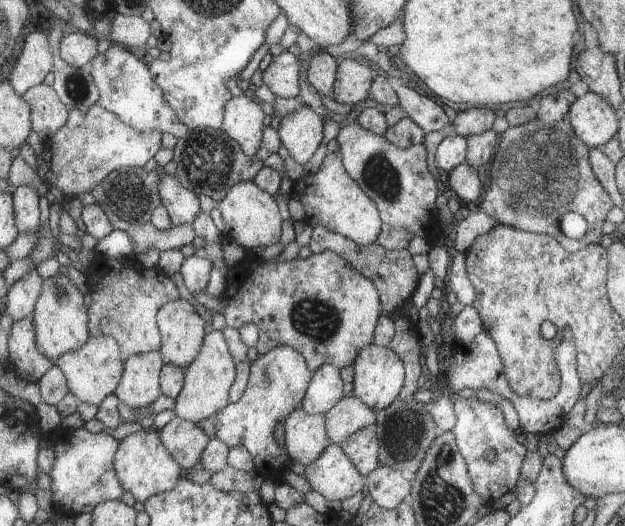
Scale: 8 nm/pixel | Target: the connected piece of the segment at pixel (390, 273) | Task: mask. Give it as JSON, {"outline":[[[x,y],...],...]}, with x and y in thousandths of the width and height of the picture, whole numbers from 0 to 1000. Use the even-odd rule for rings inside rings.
{"outline":[[[501,428],[494,470],[499,481],[509,483],[518,477],[531,477],[542,483],[562,500],[586,529],[594,530],[608,555],[611,567],[611,586],[622,597],[643,586],[646,578],[656,574],[666,544],[669,544],[669,517],[659,502],[659,483],[648,471],[624,471],[608,468],[602,458],[589,468],[573,468],[565,454],[554,452],[552,447],[525,437],[522,430]]]}

